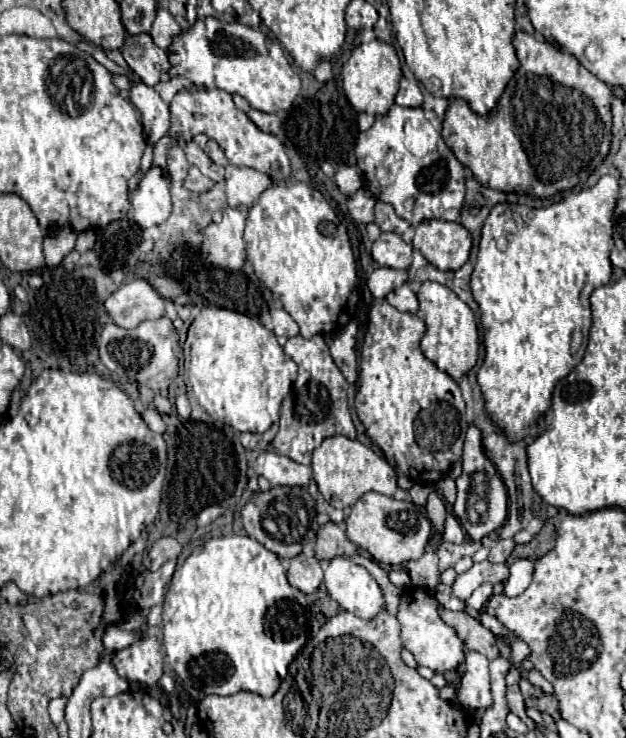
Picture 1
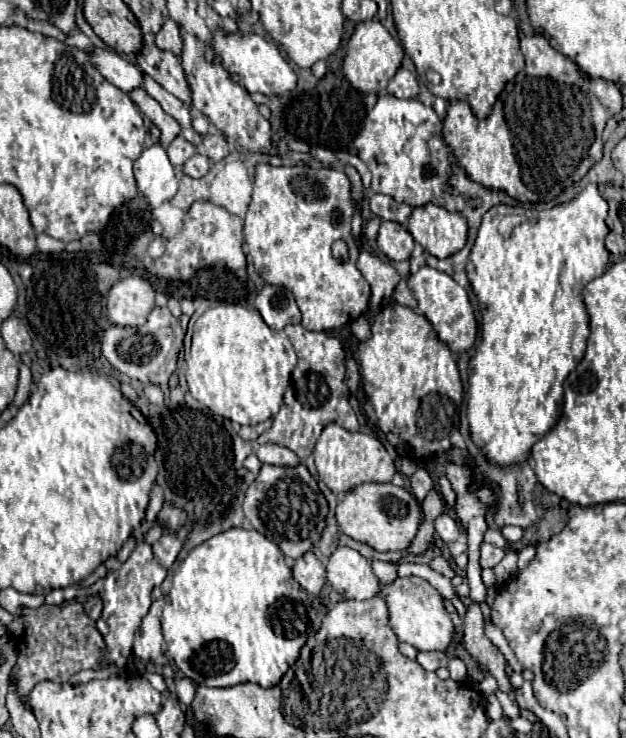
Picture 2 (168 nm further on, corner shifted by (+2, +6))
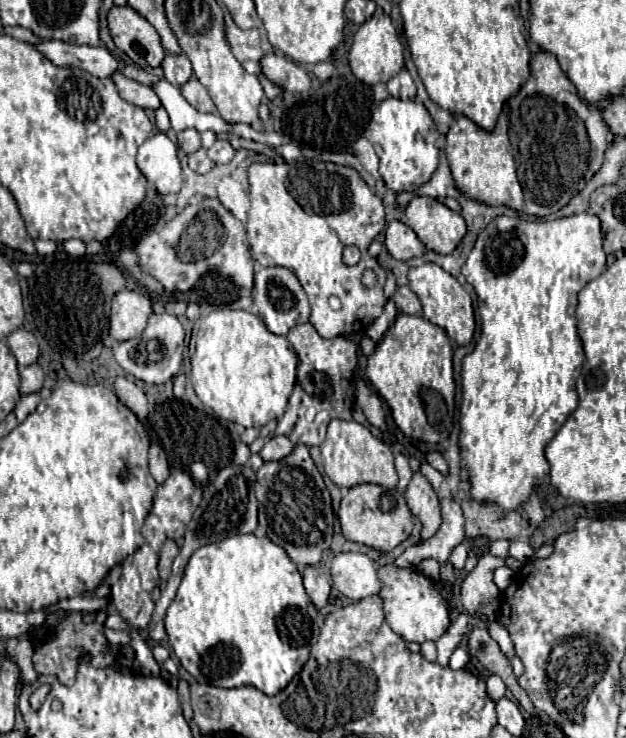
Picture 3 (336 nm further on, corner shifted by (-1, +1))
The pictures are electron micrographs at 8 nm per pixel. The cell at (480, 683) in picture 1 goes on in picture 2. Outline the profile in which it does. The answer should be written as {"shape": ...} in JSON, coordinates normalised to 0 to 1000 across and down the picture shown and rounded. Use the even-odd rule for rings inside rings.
{"shape":[[[780,943],[780,957],[776,957],[776,967],[783,976],[799,976],[805,967],[802,967],[802,957],[799,951],[792,949],[792,943]]]}

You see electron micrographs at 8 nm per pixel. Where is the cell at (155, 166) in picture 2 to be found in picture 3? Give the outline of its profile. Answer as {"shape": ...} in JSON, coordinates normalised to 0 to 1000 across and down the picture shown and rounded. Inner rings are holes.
{"shape":[[[248,180],[222,199],[219,224],[235,245],[248,251],[251,262],[286,262],[292,237],[283,215],[283,199],[264,180]]]}

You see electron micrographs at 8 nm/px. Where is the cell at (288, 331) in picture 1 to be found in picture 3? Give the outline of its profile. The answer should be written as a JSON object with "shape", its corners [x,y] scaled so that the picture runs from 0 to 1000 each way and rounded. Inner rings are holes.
{"shape":[[[423,362],[414,370],[407,370],[404,411],[414,421],[414,430],[427,440],[427,446],[439,454],[455,454],[465,443],[471,443],[478,438],[490,438],[494,427],[497,427],[494,408],[490,408],[490,400],[487,400],[481,383],[462,364],[452,364],[452,362]]]}

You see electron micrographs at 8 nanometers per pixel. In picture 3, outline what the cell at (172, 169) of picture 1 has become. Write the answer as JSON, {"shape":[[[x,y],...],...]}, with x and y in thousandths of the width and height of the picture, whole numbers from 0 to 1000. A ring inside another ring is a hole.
{"shape":[[[296,175],[283,183],[283,194],[296,210],[305,210],[321,199],[321,186],[312,175]]]}

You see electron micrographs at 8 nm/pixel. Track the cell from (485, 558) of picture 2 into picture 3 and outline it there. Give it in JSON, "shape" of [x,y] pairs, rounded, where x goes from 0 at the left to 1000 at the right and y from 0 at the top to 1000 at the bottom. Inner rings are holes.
{"shape":[[[775,749],[765,755],[762,768],[743,782],[740,798],[736,798],[736,820],[749,833],[772,831],[784,841],[794,839],[794,809],[797,798],[788,793],[788,774],[794,768],[804,768],[807,757]]]}

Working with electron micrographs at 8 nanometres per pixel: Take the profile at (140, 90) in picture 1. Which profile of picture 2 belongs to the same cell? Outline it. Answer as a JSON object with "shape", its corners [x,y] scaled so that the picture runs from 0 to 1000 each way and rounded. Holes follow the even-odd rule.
{"shape":[[[147,65],[144,84],[147,84],[150,92],[157,92],[157,98],[173,111],[179,111],[182,117],[188,117],[198,125],[208,125],[211,119],[220,119],[224,117],[227,98],[220,95],[220,89],[211,87],[211,84],[204,84],[204,81],[198,81],[182,68]]]}

